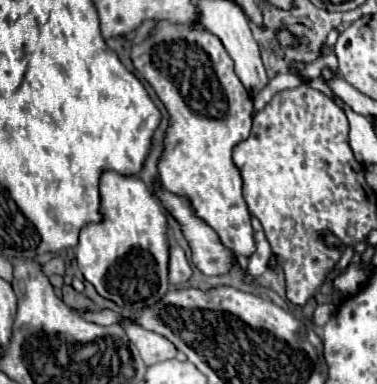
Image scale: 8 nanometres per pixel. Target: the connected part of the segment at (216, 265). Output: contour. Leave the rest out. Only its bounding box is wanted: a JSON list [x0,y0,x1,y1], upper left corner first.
[158,189,232,275]

